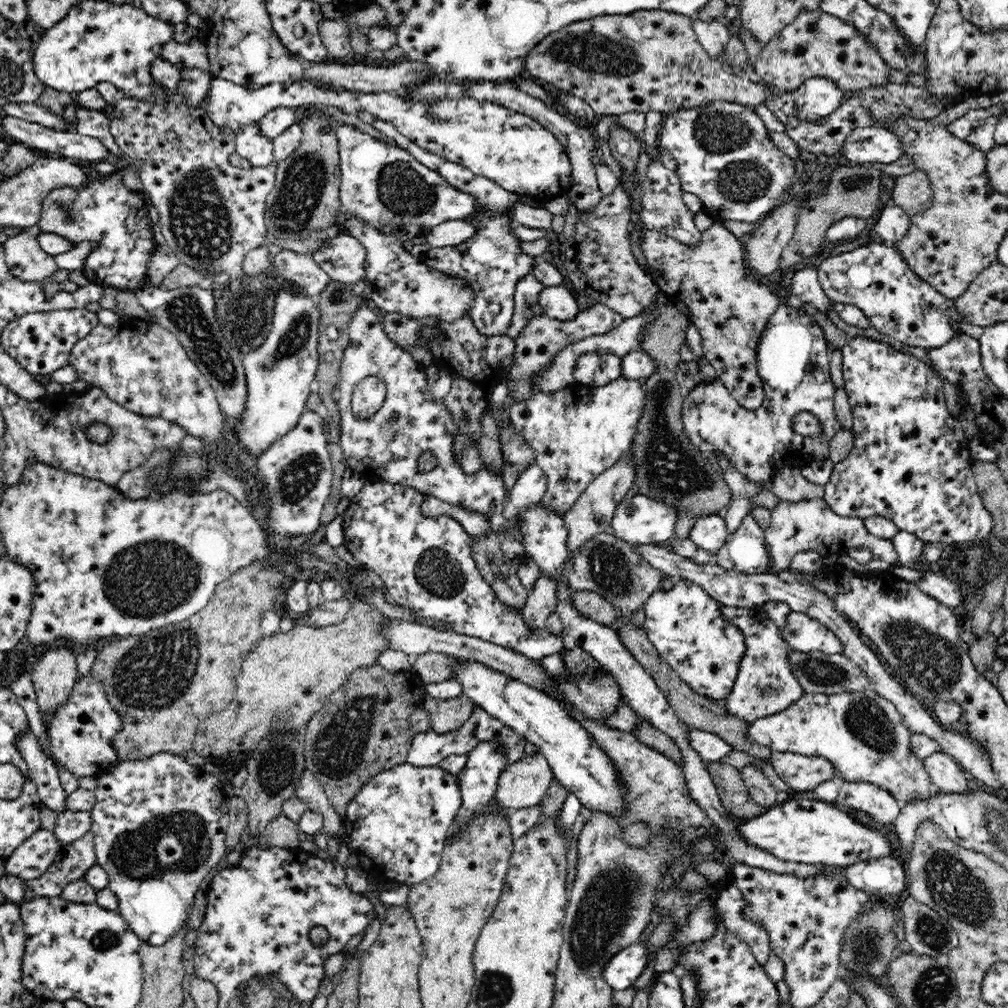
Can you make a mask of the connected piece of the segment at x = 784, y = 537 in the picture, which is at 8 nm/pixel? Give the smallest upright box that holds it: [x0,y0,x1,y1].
[764,499,897,570]

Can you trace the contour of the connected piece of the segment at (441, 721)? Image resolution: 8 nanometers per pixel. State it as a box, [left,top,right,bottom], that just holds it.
[423,694,475,734]

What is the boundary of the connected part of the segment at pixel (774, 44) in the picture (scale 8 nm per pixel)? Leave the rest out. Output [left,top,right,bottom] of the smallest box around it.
[752,11,891,93]

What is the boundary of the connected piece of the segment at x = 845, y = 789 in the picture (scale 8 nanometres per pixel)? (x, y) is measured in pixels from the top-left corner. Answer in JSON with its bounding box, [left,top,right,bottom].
[835,780,902,829]

